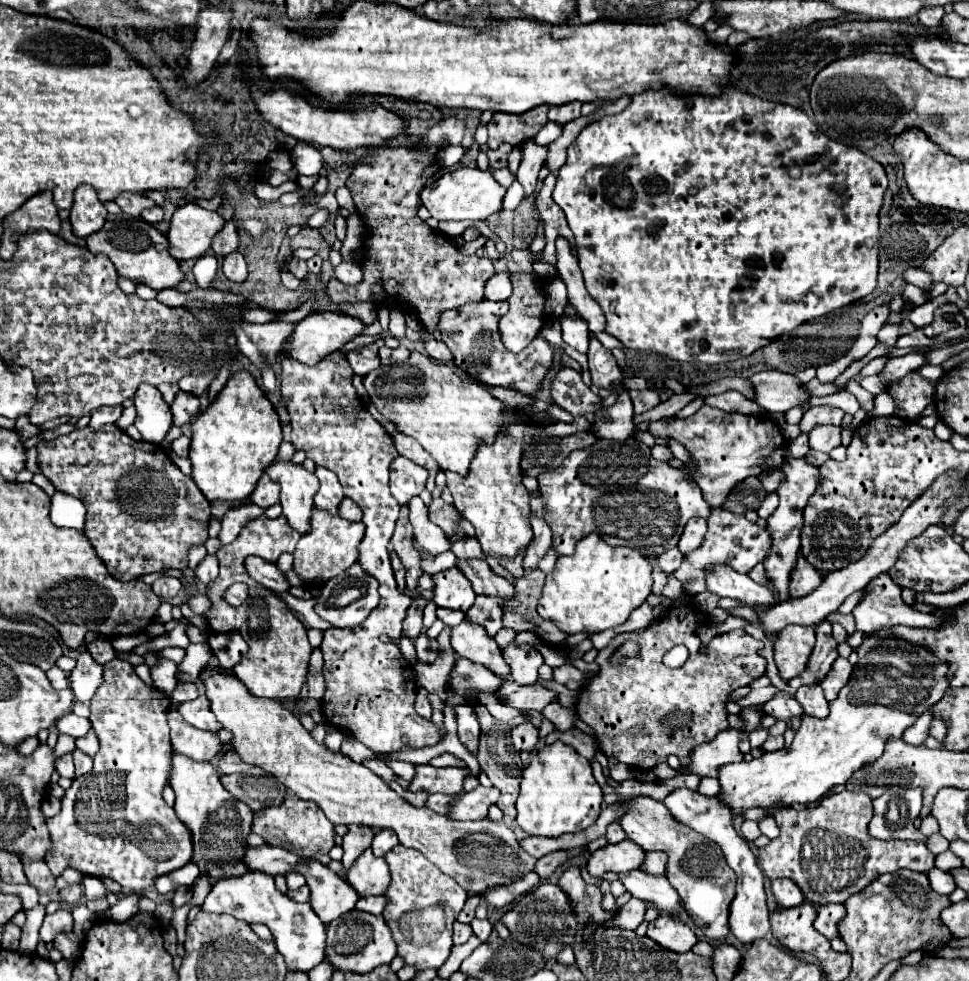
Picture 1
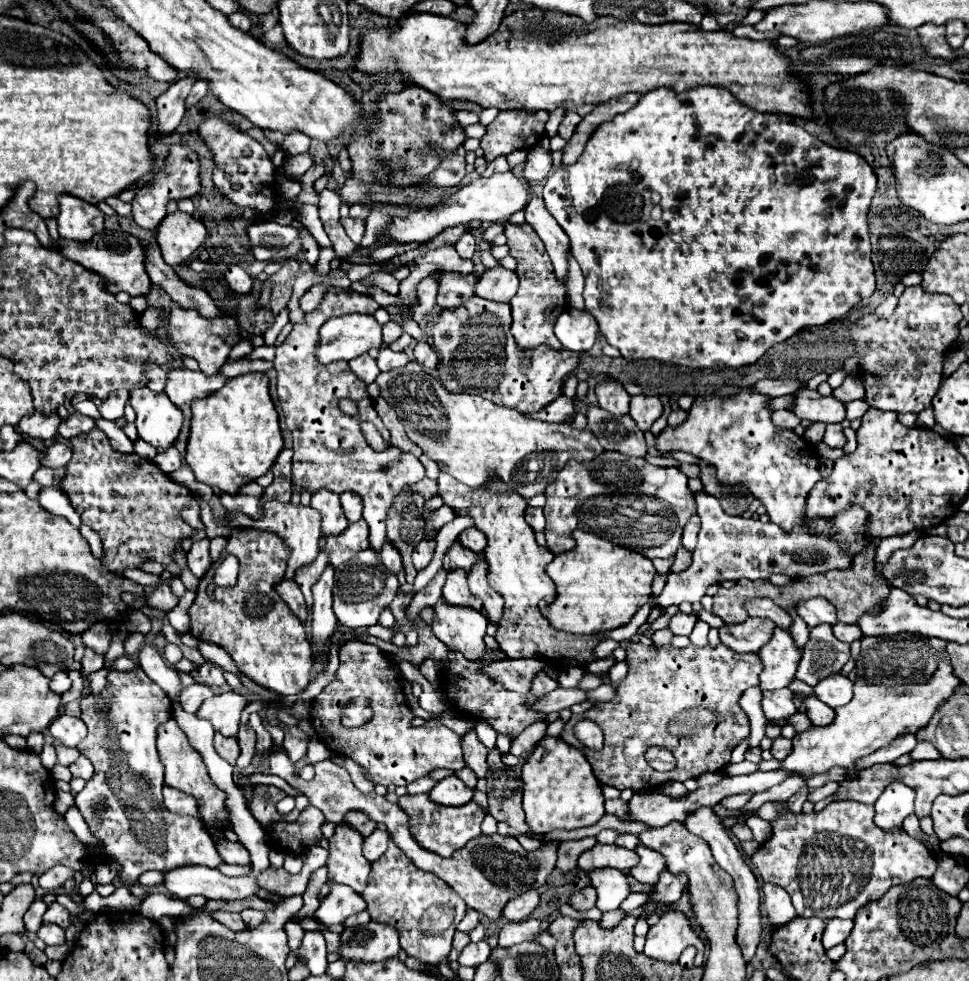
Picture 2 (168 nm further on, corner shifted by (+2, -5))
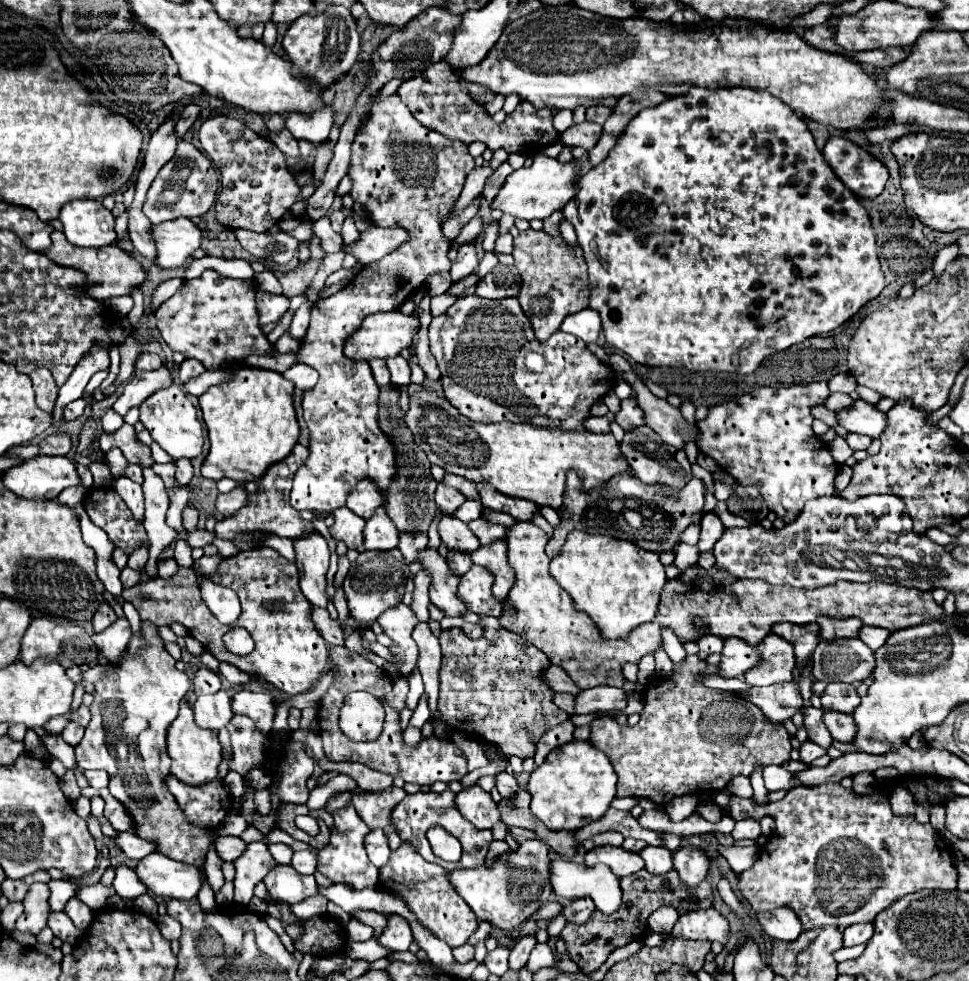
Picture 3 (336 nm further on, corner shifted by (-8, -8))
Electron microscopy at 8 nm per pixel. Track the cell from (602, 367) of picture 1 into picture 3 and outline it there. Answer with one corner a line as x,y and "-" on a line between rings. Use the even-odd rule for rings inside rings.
622,400
620,412
618,412
614,418
616,418
616,422
618,422
624,430
632,430
632,428
644,424
644,422
642,422
642,410
638,408
636,402
630,402
630,400

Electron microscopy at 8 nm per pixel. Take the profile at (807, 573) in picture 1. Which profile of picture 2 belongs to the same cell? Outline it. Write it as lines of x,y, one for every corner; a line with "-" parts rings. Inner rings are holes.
822,597
816,599
808,599
804,603
798,605
796,613
808,623
808,627
816,627
820,623
828,623
828,625
836,625
836,609

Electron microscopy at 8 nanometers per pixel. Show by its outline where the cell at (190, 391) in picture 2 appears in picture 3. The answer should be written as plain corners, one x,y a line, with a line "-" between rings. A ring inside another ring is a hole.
190,358
190,360
184,360
184,362
180,364
180,370
178,370
180,384
186,384
188,380
192,380
192,378
200,376
202,372
204,372
204,366
202,366
198,360
194,360
194,358

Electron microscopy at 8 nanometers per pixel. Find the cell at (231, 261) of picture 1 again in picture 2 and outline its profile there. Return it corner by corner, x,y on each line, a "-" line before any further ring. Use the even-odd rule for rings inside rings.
230,265
226,269
224,277
226,277
228,285
232,287
232,291
242,293
242,295
246,295
246,293
252,291
252,277
240,265

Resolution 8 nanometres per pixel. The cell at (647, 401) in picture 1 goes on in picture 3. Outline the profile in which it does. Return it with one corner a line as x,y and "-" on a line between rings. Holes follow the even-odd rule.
642,382
636,384
636,400
644,412
646,426
650,426
662,438
662,442
676,448
684,448
686,438
696,438
696,426
688,426
678,408
670,406
662,398
656,398
-
688,432
690,436
686,436

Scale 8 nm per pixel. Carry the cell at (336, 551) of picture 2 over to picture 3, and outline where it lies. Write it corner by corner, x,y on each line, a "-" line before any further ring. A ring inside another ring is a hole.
382,510
374,512
374,518
366,522
364,528
364,550
392,550
398,544
398,530
390,522
388,514

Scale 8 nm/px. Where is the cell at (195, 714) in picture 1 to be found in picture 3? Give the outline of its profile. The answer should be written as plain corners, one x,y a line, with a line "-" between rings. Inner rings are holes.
240,690
232,696
232,712
252,718
256,728
268,734
274,718
274,698
268,692

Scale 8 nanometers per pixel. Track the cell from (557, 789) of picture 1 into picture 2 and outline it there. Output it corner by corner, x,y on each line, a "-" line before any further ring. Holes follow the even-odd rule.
544,737
522,765
520,779
524,783
526,823
534,835
546,835
554,829
588,827
604,815
604,795
592,765
580,749
568,745
564,739

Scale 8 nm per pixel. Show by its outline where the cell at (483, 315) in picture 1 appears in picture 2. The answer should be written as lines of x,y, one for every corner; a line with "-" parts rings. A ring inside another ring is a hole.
482,297
468,299
468,303
464,303
464,307
456,307
456,311
442,311
438,321
432,325
432,343
438,353
438,375
444,387
452,393
480,395
496,405
512,407
524,415
538,413
562,395
564,379
580,365
582,353
574,353
564,347
552,349
550,345
540,345
530,349
532,365
524,367
520,365
524,349
520,349
514,341
510,323
510,303
496,303
-
482,353
492,359
470,359

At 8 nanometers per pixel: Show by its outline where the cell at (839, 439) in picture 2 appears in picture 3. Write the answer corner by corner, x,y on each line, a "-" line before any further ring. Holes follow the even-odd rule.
850,432
850,434
846,436
846,442
848,442
848,446
850,446
852,450
866,450
866,448
870,446
872,438
870,438
870,436
862,436
862,434

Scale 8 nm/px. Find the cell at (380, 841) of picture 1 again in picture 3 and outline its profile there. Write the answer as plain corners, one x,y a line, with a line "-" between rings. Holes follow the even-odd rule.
372,830
368,836
366,836
366,852
368,852
368,858
370,862
376,866
376,868
382,868
388,858
390,858
390,846
388,846
388,836
384,830

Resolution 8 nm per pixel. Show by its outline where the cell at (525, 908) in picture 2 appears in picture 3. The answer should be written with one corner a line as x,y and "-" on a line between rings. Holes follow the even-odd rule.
546,902
544,906
540,906
530,918
532,920
552,920
554,916
558,916
562,910
562,906
558,902

